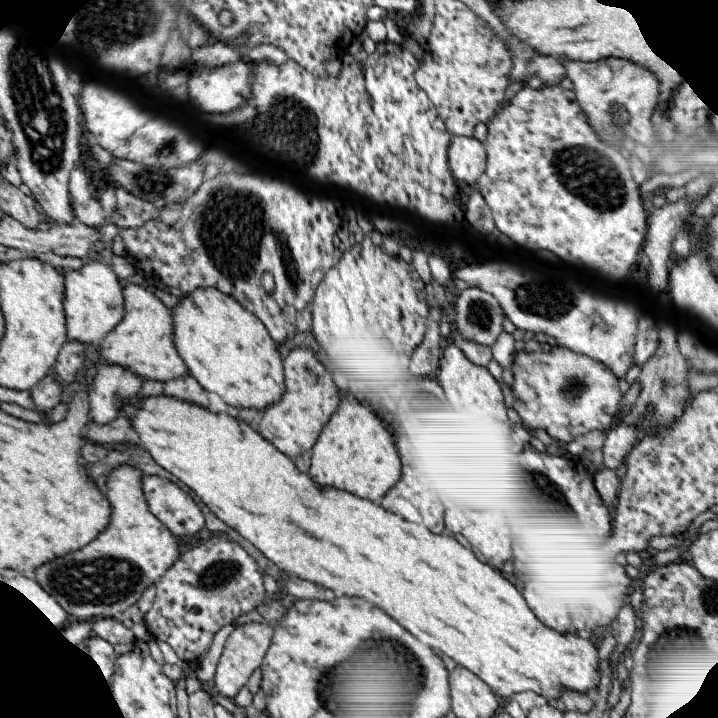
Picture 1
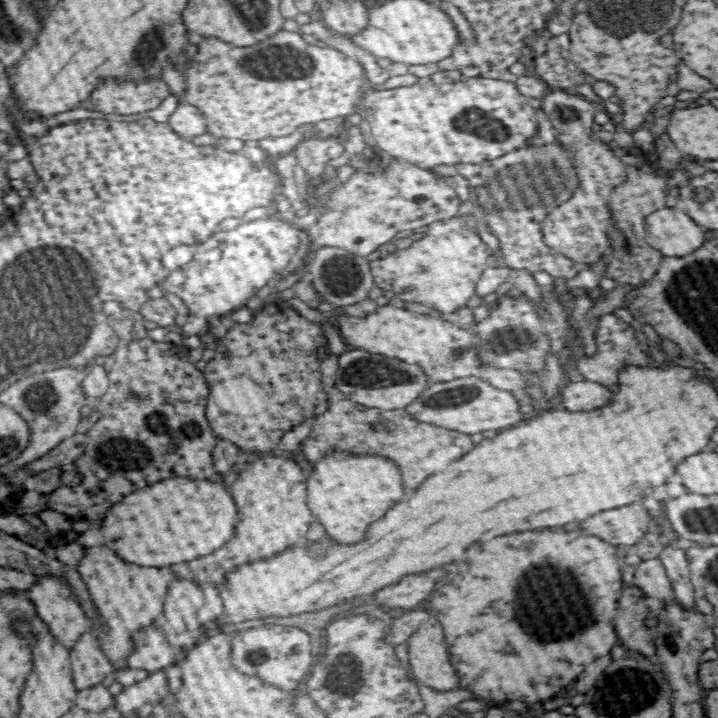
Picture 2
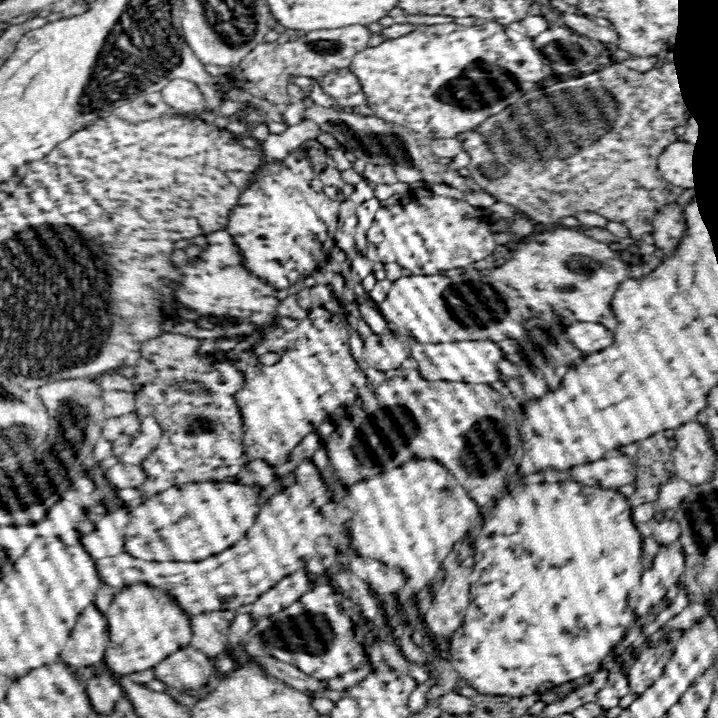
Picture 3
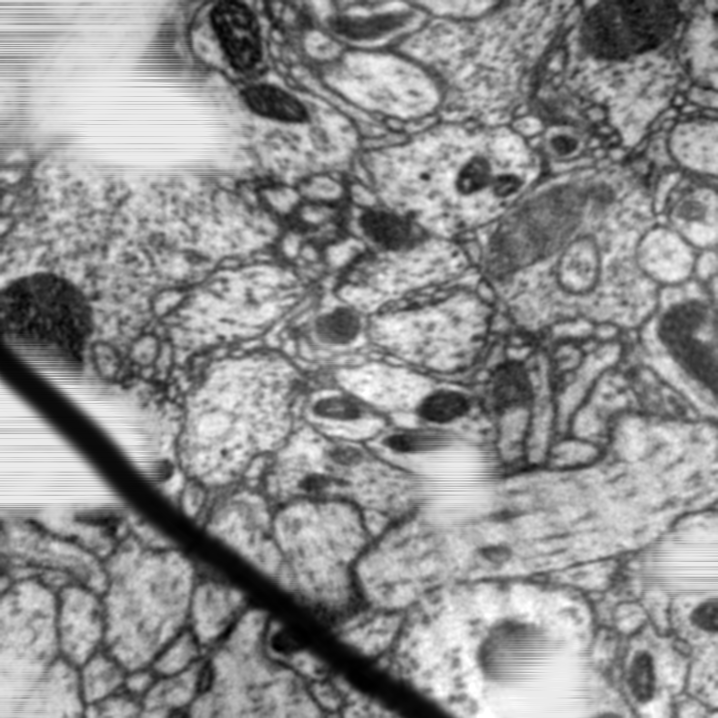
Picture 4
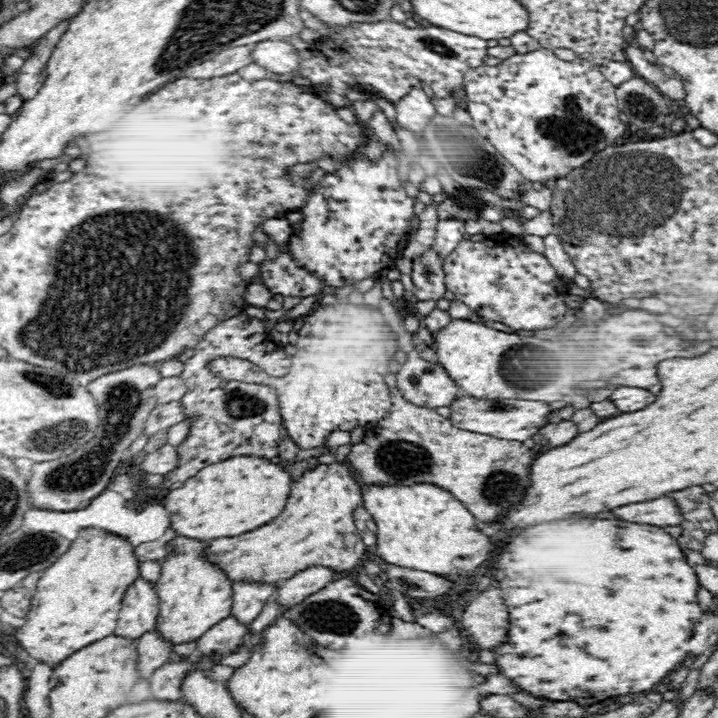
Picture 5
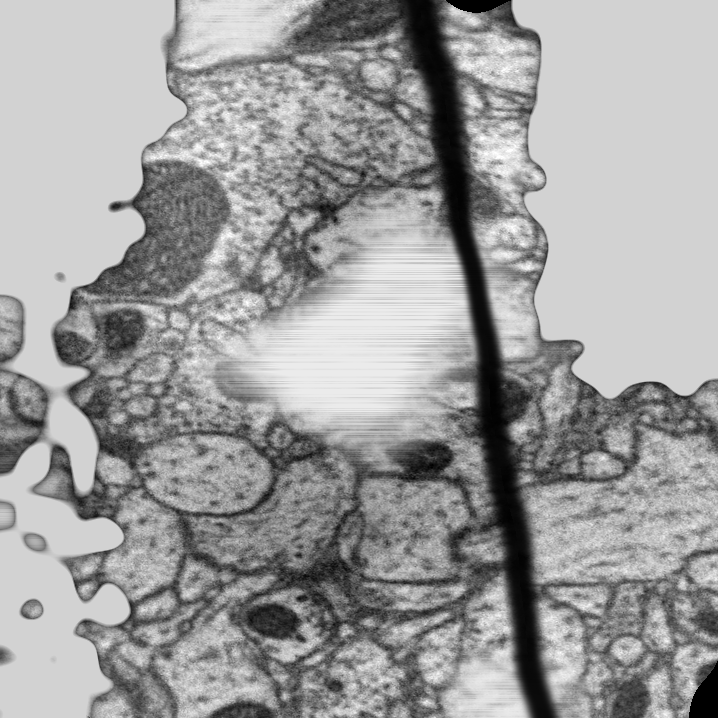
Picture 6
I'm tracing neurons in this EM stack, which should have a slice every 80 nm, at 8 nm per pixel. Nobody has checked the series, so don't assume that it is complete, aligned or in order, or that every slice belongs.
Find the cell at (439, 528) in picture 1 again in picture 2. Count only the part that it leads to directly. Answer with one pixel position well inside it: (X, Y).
(420, 450)

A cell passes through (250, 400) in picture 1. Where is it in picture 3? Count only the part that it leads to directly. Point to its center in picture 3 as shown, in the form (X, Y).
(185, 524)

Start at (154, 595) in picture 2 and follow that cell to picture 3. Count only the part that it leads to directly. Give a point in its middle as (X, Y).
(148, 625)

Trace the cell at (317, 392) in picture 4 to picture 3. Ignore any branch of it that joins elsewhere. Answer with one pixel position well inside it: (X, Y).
(382, 351)

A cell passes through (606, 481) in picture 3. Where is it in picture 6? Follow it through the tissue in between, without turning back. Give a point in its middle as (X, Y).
(593, 600)

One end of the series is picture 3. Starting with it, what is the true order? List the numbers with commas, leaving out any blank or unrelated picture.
3, 5, 6, 4, 2, 1

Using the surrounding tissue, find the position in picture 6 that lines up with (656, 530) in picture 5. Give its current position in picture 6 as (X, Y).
(565, 613)

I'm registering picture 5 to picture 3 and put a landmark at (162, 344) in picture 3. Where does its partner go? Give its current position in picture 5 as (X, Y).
(225, 331)

